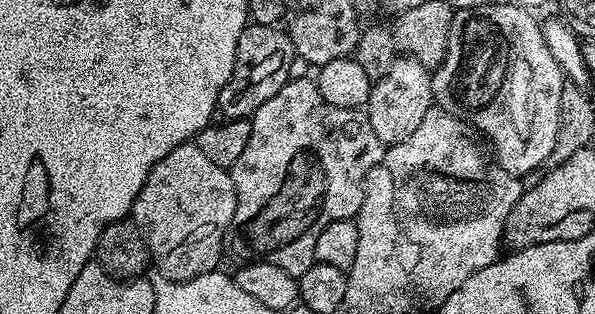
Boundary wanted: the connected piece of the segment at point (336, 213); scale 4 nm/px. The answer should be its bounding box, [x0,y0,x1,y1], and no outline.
[224,77,386,279]

